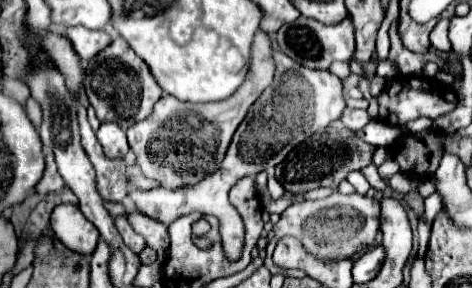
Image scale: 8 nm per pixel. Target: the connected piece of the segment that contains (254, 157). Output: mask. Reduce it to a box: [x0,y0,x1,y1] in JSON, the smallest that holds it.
[128,51,346,261]

